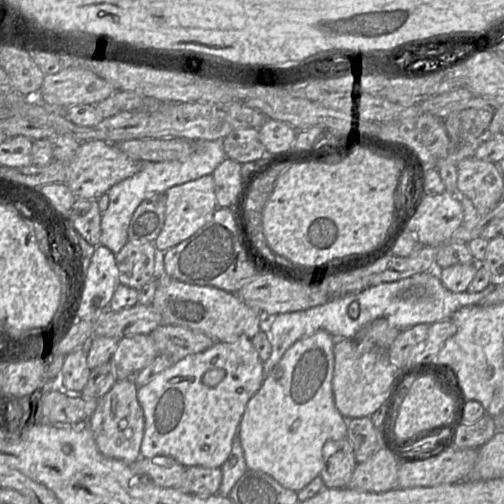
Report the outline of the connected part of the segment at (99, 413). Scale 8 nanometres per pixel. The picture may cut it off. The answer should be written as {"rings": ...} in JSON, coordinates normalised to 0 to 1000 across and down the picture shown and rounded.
{"rings":[[[266,746],[234,754],[224,768],[194,796],[192,810],[177,829],[177,849],[187,863],[194,893],[214,909],[266,919],[278,905],[286,863],[288,829],[274,798],[274,766]]]}

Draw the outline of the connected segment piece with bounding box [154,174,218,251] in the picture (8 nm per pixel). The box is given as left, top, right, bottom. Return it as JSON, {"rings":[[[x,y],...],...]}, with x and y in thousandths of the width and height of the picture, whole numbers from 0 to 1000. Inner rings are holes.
{"rings":[[[421,345],[343,369],[327,381],[327,387],[327,438],[317,464],[306,478],[308,492],[319,498],[329,498],[377,472],[421,435],[433,413]]]}

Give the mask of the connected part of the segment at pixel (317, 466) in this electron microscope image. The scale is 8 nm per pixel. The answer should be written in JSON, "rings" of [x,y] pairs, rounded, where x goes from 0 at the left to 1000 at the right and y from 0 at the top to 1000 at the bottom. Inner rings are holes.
{"rings":[[[633,655],[585,679],[498,788],[474,841],[492,933],[524,937],[587,976],[635,942],[645,879],[688,867],[688,833],[667,810],[659,774],[665,675]]]}

